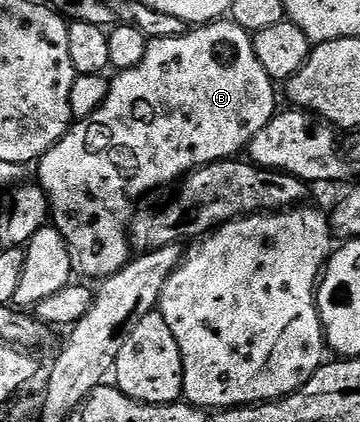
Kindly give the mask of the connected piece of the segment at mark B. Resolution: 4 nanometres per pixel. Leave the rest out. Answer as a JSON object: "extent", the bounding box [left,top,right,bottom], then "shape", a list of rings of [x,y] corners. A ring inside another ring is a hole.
{"extent":[36,18,276,278],"shape":[[[229,18],[195,27],[193,30],[187,31],[185,36],[149,41],[144,50],[144,58],[140,60],[140,66],[118,72],[115,77],[110,80],[108,98],[104,100],[100,110],[96,110],[96,114],[88,114],[88,118],[71,123],[70,130],[64,134],[64,138],[51,146],[36,164],[36,169],[38,168],[37,183],[41,184],[46,192],[46,197],[50,199],[53,227],[57,228],[59,234],[65,238],[66,245],[70,248],[70,254],[74,257],[77,271],[83,272],[86,276],[98,276],[97,278],[116,274],[132,258],[128,229],[131,220],[134,219],[136,205],[130,201],[130,196],[142,196],[145,192],[154,192],[157,188],[164,187],[165,184],[172,183],[171,185],[173,185],[196,168],[202,168],[206,164],[215,164],[217,160],[237,157],[239,155],[237,152],[245,153],[249,149],[252,138],[256,138],[256,134],[260,134],[260,130],[264,130],[270,119],[276,114],[276,107],[274,108],[275,81],[271,80],[268,70],[264,70],[264,66],[260,66],[260,58],[256,58],[251,33],[236,26],[234,21]]]}

